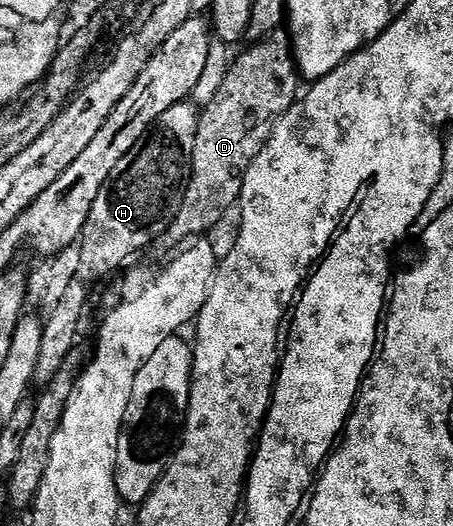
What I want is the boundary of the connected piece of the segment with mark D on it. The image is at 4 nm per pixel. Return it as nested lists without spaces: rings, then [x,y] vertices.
[[[281,30],[268,36],[265,40],[255,41],[240,57],[228,64],[223,77],[218,80],[212,96],[212,101],[205,106],[204,112],[199,113],[196,122],[196,137],[192,151],[192,170],[188,173],[186,194],[182,198],[182,206],[173,218],[172,224],[167,228],[158,241],[159,247],[179,249],[185,242],[193,238],[200,238],[203,232],[216,228],[220,219],[228,211],[237,207],[244,175],[249,166],[258,158],[258,154],[266,146],[274,126],[292,109],[298,99],[296,87],[302,84],[298,75],[296,57],[292,51],[290,36],[287,31]]]

